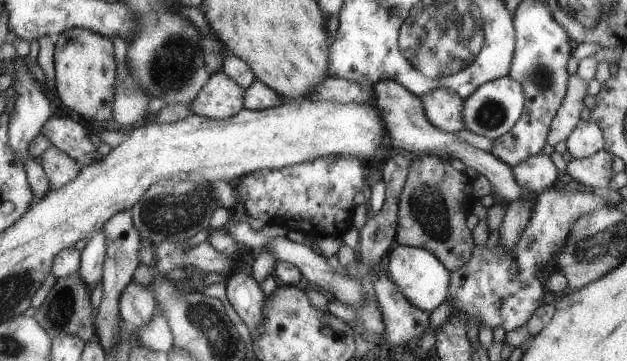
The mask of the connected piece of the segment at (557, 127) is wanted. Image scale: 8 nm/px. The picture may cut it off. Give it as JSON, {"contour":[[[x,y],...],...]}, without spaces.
{"contour":[[[576,74],[571,75],[569,91],[566,100],[558,109],[557,116],[551,121],[551,132],[547,135],[547,145],[555,147],[559,141],[565,142],[571,129],[579,123],[582,116],[586,116],[586,109],[583,105],[583,97],[587,95],[587,81],[583,81]]]}

